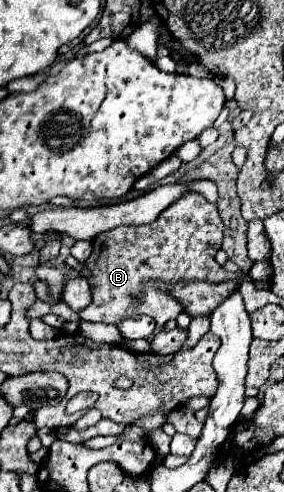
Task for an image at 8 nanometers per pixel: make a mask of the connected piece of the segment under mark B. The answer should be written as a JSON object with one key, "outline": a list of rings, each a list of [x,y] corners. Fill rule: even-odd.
{"outline":[[[198,193],[184,195],[176,203],[172,203],[154,223],[150,225],[130,225],[130,227],[116,227],[110,231],[104,231],[92,239],[92,255],[80,263],[84,269],[90,271],[90,285],[92,285],[92,303],[86,307],[80,317],[84,321],[102,321],[102,323],[112,323],[118,325],[120,321],[136,315],[148,315],[156,321],[156,327],[160,329],[166,321],[174,319],[182,307],[180,303],[170,295],[170,289],[174,283],[184,281],[184,283],[194,283],[194,281],[206,281],[206,283],[224,283],[224,281],[242,281],[245,275],[239,270],[236,273],[224,271],[214,255],[222,245],[222,233],[224,225],[218,215],[218,207],[206,201]],[[150,281],[160,281],[160,287],[150,287],[146,283]]]}

